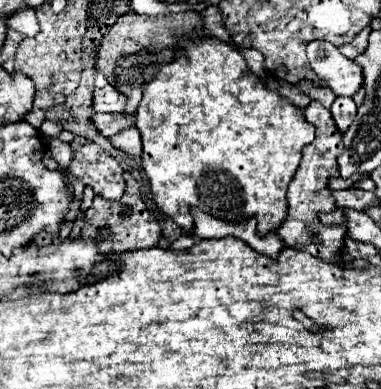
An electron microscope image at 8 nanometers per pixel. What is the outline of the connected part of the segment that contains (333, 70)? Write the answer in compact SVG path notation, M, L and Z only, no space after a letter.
M314 40L306 46L312 70L332 88L336 96L354 96L364 86L362 68L340 54L330 42Z

